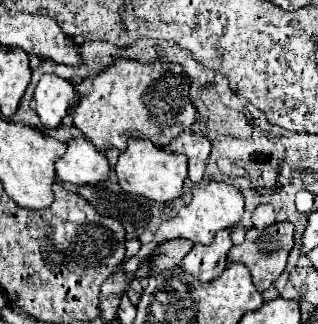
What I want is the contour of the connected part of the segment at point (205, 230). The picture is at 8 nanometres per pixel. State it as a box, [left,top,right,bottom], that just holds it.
[124,182,244,285]

